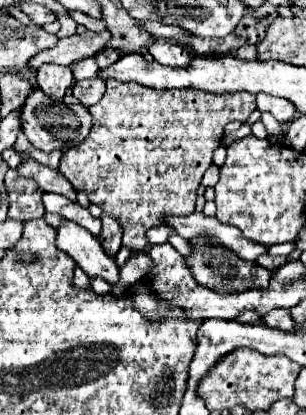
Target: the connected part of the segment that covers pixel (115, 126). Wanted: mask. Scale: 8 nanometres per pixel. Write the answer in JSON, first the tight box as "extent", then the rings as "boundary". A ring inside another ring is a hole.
{"extent":[61,81,255,253],"boundary":[[[106,81],[103,99],[89,107],[93,127],[83,143],[71,147],[61,157],[61,173],[75,191],[85,191],[89,201],[99,205],[107,215],[113,215],[123,227],[123,247],[131,253],[143,253],[149,247],[147,231],[165,225],[165,215],[191,215],[195,211],[195,191],[201,185],[203,173],[213,163],[213,151],[223,141],[223,129],[231,121],[247,121],[255,111],[255,95],[229,93],[213,95],[195,89],[165,89],[153,91],[139,83]]]}

